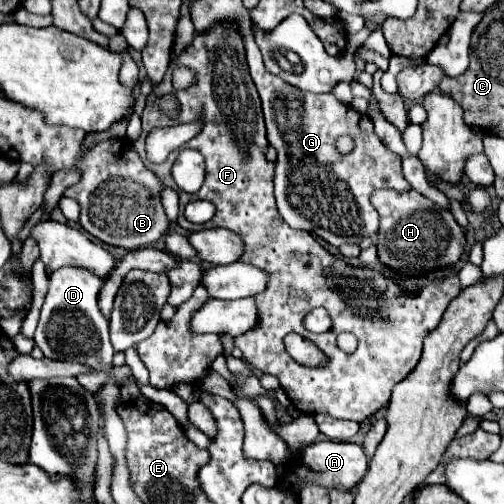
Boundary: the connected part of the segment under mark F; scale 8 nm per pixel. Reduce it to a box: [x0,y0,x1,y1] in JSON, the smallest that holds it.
[135,22,459,422]

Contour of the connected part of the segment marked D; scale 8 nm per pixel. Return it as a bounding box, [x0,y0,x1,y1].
[35,268,113,372]

